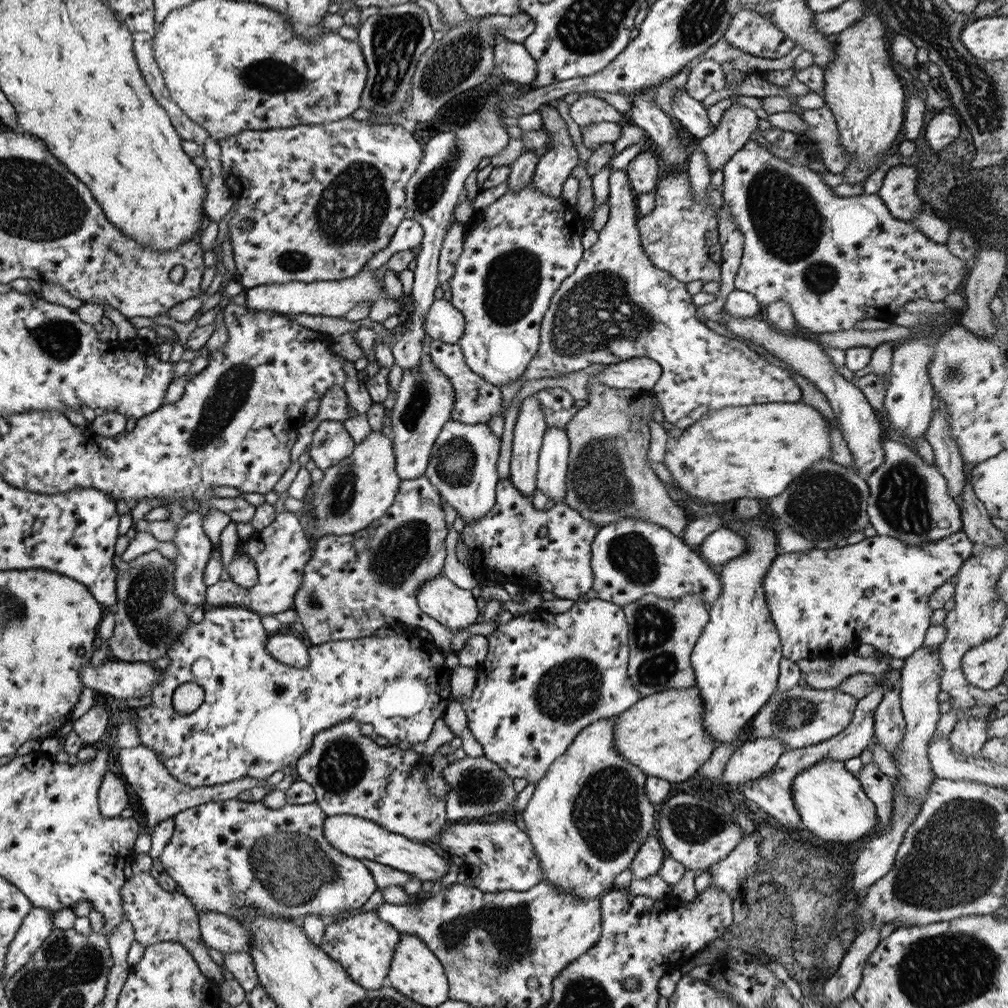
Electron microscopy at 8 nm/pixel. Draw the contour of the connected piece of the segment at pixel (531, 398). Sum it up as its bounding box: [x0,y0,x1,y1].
[509,395,546,497]

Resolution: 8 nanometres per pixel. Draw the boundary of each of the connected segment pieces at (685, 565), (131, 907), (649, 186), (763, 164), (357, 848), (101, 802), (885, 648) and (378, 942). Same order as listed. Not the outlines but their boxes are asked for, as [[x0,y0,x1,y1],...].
[[589,517,721,608],[120,854,224,982],[625,149,661,195],[722,141,969,333],[322,815,447,882],[97,769,127,818],[761,530,974,661],[320,911,400,990]]

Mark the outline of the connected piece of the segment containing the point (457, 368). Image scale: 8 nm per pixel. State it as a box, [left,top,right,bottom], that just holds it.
[425,340,503,424]

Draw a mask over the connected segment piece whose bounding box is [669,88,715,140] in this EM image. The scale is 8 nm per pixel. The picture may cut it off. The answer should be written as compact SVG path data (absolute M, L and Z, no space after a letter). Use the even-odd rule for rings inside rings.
M683 88L675 90L670 115L677 121L677 126L688 130L695 138L702 140L714 131L709 123L706 109L698 101L689 98Z

